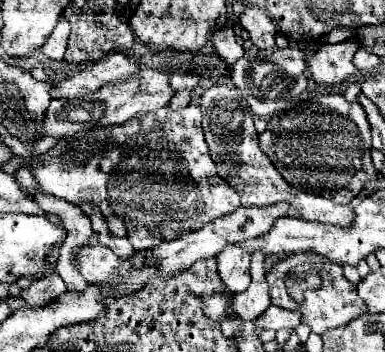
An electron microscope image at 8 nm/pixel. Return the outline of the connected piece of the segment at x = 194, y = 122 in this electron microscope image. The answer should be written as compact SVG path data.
M193 105L173 111L165 107L165 121L157 121L155 113L139 115L133 121L121 125L95 127L85 133L77 133L63 141L57 141L49 153L41 157L29 157L33 175L41 189L53 197L65 199L73 205L93 201L103 217L119 215L129 233L135 251L157 247L163 241L171 241L185 231L195 231L209 221L233 213L239 203L239 195L229 183L217 175L217 163L211 159L201 129L201 111Z

